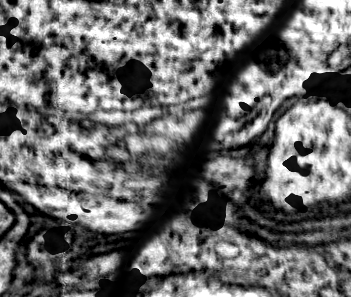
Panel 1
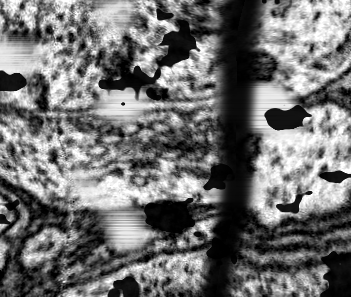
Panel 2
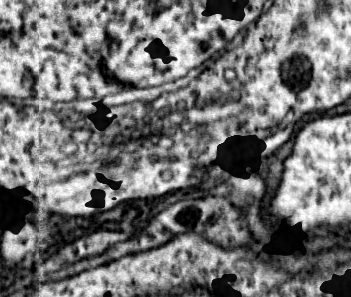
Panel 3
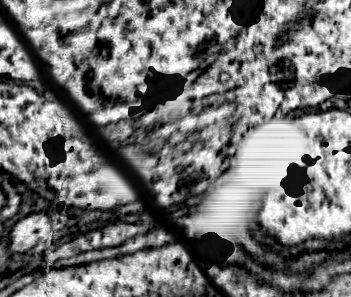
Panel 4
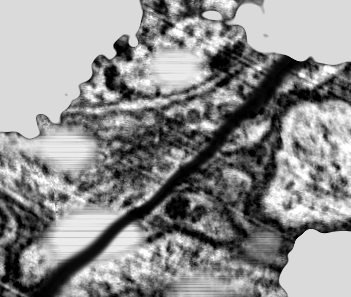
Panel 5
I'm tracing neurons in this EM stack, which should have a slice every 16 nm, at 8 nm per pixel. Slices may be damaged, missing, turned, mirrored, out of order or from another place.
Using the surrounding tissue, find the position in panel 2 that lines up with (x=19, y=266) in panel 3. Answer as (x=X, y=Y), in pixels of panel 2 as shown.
(x=37, y=274)

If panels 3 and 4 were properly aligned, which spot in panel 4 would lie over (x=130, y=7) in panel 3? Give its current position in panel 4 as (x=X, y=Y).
(x=123, y=9)

